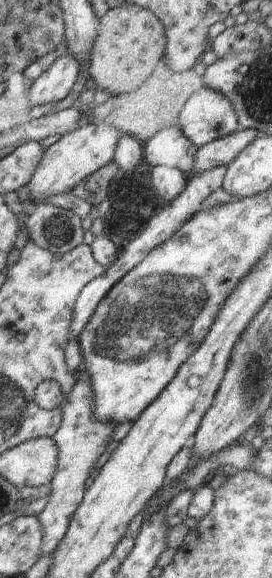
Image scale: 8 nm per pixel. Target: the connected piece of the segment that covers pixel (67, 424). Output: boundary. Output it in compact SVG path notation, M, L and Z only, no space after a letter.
M82 367L75 373L75 384L65 398L60 388L60 384L55 381L41 382L35 389L35 402L42 409L53 410L61 406L61 424L57 432L52 436L59 454L59 464L57 472L49 486L51 488L50 498L43 511L36 517L41 522L43 528L43 555L49 555L57 548L61 538L65 536L69 528L72 516L81 504L85 494L85 482L89 478L90 470L94 468L99 456L107 450L109 442L113 441L113 432L119 426L117 422L101 422L95 418L93 408L93 390L91 390L91 380L83 371Z

